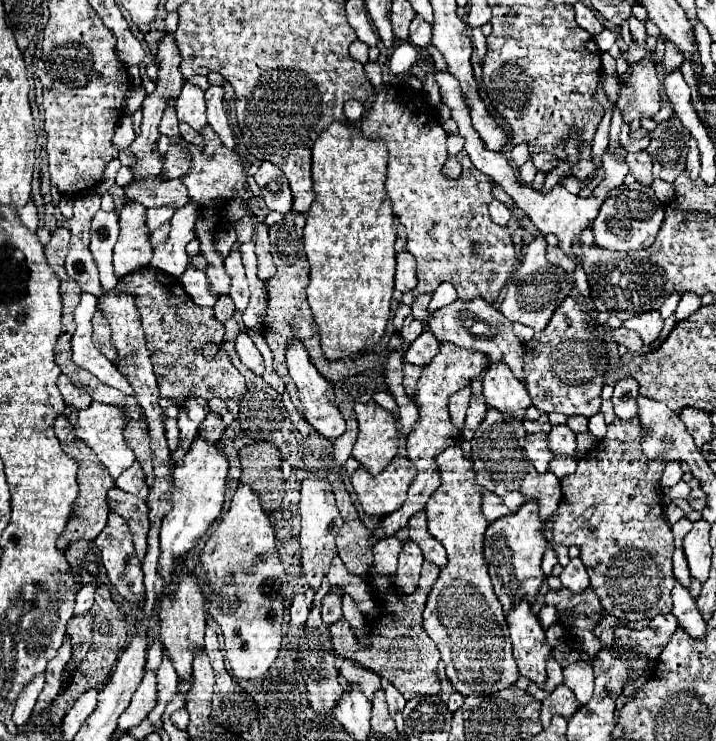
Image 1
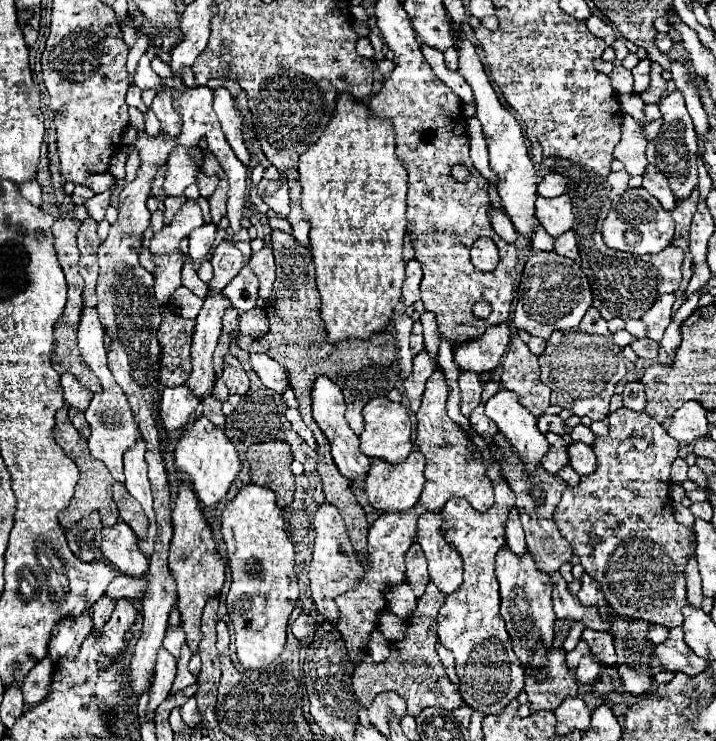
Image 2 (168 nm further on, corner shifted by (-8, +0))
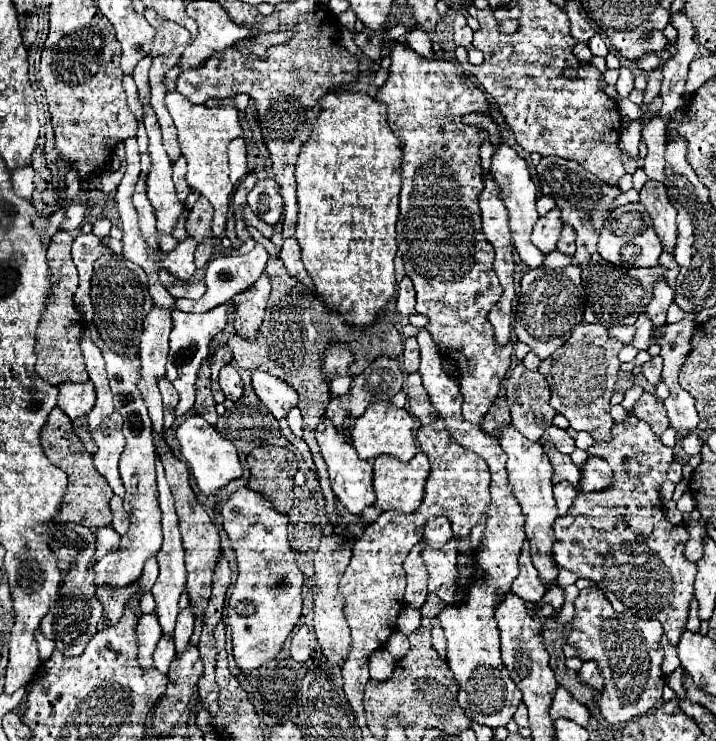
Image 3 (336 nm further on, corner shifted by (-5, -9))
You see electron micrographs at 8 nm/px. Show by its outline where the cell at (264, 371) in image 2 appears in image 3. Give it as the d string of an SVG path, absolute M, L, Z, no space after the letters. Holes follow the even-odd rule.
M256 370L252 374L252 388L276 420L286 418L288 412L298 404L298 392L268 372Z

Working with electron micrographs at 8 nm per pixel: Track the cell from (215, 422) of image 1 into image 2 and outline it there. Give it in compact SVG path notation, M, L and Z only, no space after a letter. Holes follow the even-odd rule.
M207 395L207 399L201 401L203 405L203 417L207 417L215 427L225 427L225 415L221 411L221 403L213 397L213 395Z

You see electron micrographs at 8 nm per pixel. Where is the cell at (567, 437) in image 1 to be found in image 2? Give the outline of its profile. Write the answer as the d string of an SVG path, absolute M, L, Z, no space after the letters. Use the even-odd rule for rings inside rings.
M577 441L577 443L571 443L567 449L569 449L569 465L579 475L587 475L595 471L595 453L591 451L589 445Z

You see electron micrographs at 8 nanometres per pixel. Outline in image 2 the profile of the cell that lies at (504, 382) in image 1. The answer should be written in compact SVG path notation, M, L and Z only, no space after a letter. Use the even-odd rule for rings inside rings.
M501 387L487 403L485 413L507 435L517 455L523 459L527 473L533 473L547 453L547 439L537 429L537 419L519 403L519 395Z

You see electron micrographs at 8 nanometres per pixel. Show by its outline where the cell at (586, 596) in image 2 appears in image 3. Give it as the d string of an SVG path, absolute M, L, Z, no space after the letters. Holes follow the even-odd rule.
M596 586L580 590L580 594L574 598L574 608L576 608L576 616L572 622L572 632L566 638L566 644L576 648L576 658L580 658L582 662L594 660L598 664L604 678L604 688L598 694L598 708L604 720L608 724L622 724L622 722L628 722L630 718L646 714L650 708L654 708L662 700L662 688L666 684L660 670L660 664L664 658L664 650L660 646L660 638L664 632L662 632L660 622L642 620L628 612L622 612L622 614L616 612L612 604L606 600L606 596L602 594L602 590Z

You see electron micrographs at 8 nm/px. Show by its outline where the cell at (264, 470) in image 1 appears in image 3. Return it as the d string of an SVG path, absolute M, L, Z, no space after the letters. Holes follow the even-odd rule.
M260 446L254 448L248 454L248 468L250 468L250 482L248 486L256 492L260 492L266 500L270 500L274 504L274 508L278 512L288 514L292 510L294 504L294 474L298 472L298 464L294 454L288 448L278 448L278 446Z

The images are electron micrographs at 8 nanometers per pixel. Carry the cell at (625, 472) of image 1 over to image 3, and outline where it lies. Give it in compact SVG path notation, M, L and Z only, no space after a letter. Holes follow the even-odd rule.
M628 416L624 422L614 424L612 442L594 444L588 448L588 454L598 456L610 464L614 472L614 484L610 486L610 490L604 492L578 492L568 514L560 516L554 522L556 564L560 568L578 574L578 578L594 580L616 612L630 610L632 614L644 620L646 618L660 620L670 644L676 646L688 622L688 606L692 602L694 592L692 586L696 576L696 564L684 558L684 546L688 542L686 528L668 522L658 494L660 484L666 480L668 466L674 460L674 452L672 448L660 442L660 438L652 432L652 428L644 420Z

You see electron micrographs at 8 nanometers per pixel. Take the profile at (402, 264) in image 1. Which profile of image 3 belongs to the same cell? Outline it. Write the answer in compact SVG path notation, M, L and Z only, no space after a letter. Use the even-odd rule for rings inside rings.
M406 276L406 278L402 278L402 282L398 284L398 290L396 290L396 308L402 316L412 316L412 314L416 314L414 304L416 304L414 286L412 286L412 280Z

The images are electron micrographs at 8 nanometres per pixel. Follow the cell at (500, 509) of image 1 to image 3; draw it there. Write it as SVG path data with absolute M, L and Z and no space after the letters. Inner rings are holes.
M524 542L524 546L522 546L522 554L520 554L518 562L520 562L520 574L512 584L512 592L526 602L538 604L542 600L542 596L546 594L546 590L544 590L544 586L540 586L540 578L536 578L536 568L532 566L530 552L528 552L528 542Z

